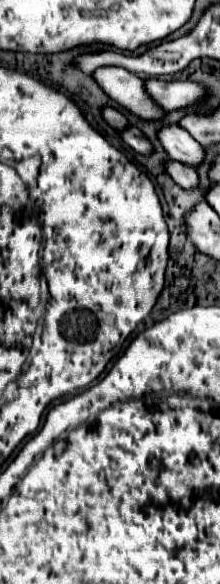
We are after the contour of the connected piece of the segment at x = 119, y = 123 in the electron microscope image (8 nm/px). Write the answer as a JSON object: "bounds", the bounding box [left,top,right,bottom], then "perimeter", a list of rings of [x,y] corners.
{"bounds":[101,108,129,130],"perimeter":[[[101,108],[101,116],[115,130],[123,130],[129,124],[127,118],[119,110],[115,110],[115,108]]]}

